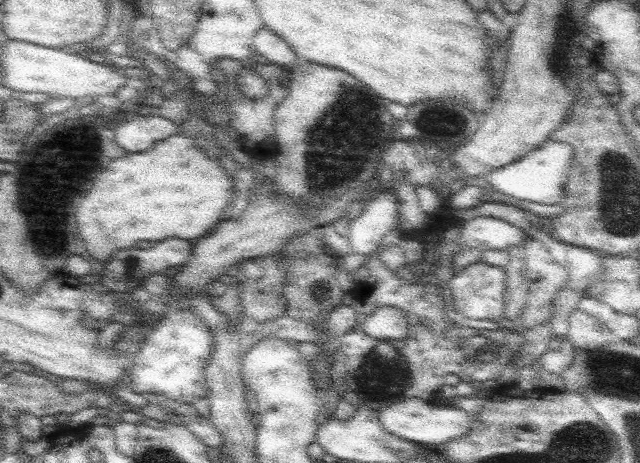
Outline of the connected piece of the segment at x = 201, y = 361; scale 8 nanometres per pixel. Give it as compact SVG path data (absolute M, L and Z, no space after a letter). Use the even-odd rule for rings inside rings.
M168 308L162 321L148 334L146 344L135 356L131 373L133 390L136 395L154 393L180 403L194 404L200 399L208 399L209 384L205 375L214 336L201 316L194 312L180 312Z

